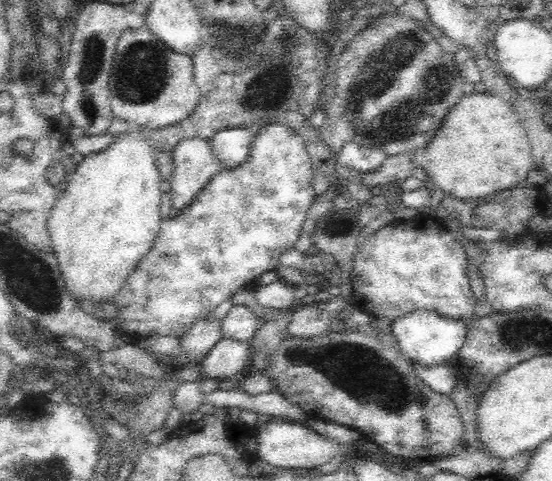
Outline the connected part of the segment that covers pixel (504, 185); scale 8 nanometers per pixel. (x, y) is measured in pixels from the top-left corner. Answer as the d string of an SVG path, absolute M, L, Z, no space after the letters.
M487 92L465 95L443 119L436 134L420 153L419 164L426 170L429 180L444 194L460 200L484 198L500 190L511 189L526 183L528 172L534 169L533 156L525 124L518 118L511 102Z

